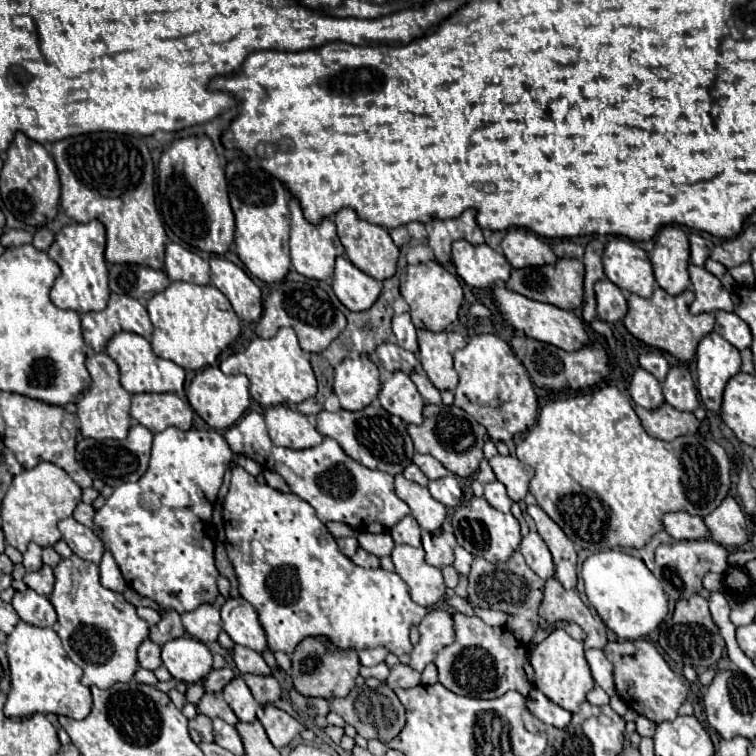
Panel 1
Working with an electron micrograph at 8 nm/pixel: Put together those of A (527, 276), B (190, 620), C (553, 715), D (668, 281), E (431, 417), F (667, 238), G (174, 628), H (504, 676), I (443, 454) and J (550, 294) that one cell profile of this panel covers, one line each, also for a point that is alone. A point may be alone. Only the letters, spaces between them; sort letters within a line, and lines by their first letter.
A J
B
C
D F
E I
G
H

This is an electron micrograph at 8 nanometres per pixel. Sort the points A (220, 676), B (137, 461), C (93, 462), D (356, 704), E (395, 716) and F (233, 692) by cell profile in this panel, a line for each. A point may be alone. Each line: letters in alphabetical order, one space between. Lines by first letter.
A
B C
D E
F

